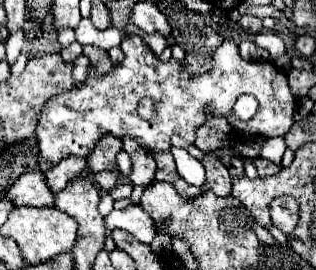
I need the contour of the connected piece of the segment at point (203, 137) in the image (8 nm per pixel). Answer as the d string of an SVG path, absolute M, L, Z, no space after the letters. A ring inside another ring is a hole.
M207 116L207 122L199 126L195 132L195 146L201 152L213 152L225 146L231 146L235 142L235 132L231 130L231 124L227 118L215 118Z

